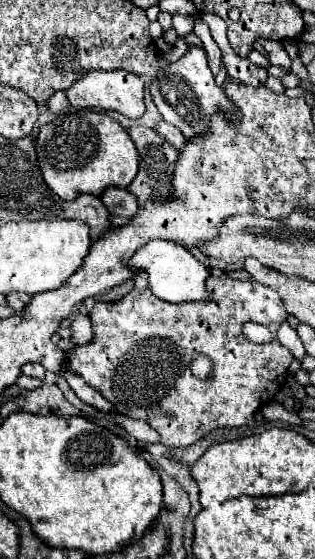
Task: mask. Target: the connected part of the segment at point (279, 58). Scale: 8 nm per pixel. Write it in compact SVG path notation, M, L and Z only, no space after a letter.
M259 38L259 40L255 42L255 50L259 50L261 54L265 54L265 56L269 58L269 62L275 64L275 66L283 66L283 68L289 68L289 66L291 66L291 56L287 54L283 42Z

